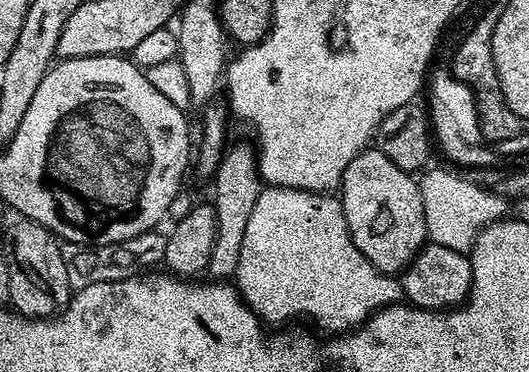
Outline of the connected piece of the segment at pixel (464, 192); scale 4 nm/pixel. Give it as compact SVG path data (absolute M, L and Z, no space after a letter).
M432 169L423 171L419 184L426 220L429 224L434 224L434 241L461 252L471 251L481 230L491 222L501 221L509 213L509 203L495 189L472 184L464 178L463 173L455 169Z

